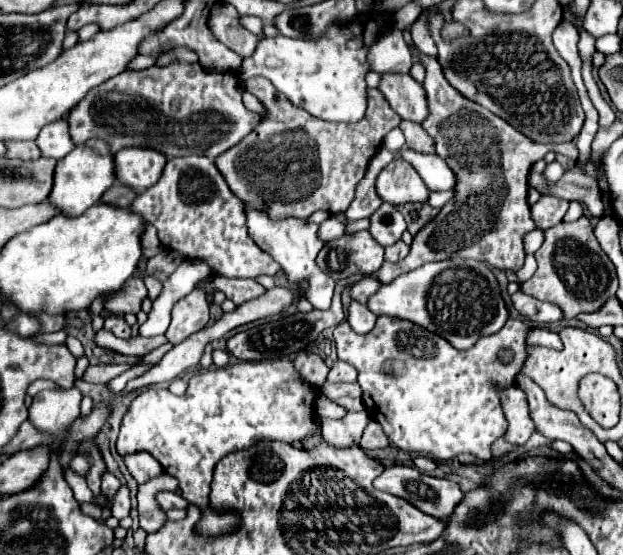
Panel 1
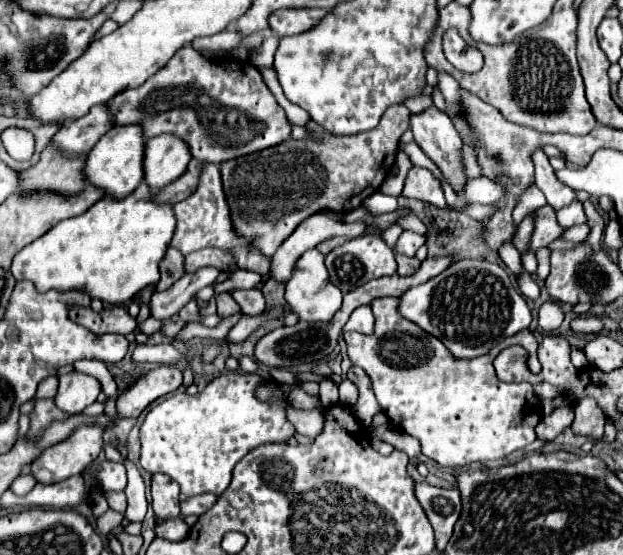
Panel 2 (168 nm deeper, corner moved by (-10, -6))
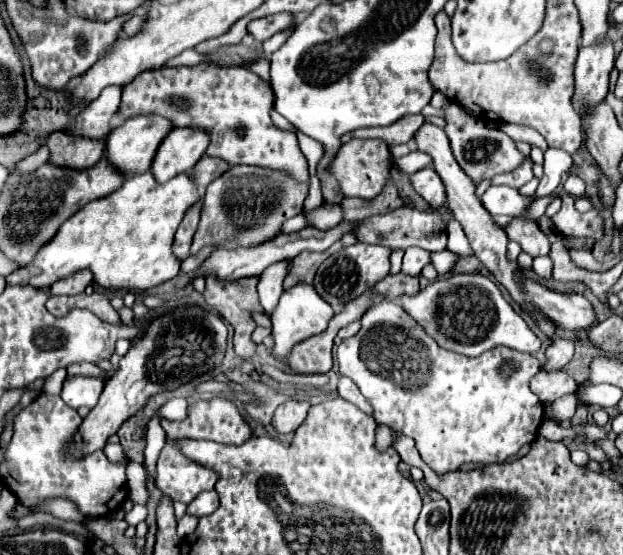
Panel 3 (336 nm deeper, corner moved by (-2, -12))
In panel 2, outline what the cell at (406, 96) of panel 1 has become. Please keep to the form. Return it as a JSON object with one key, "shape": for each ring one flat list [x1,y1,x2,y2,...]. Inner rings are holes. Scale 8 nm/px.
{"shape":[[431,106,419,114,411,114,411,132,419,148,441,168,453,190,461,192,467,180,459,162,463,142,459,142,451,118,447,118,443,110]]}

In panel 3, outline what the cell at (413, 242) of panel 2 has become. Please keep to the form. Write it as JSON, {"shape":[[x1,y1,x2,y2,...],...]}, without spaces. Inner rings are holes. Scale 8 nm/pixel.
{"shape":[[409,248,403,256,403,272,409,276,421,276,421,270,431,264,429,252,421,248]]}

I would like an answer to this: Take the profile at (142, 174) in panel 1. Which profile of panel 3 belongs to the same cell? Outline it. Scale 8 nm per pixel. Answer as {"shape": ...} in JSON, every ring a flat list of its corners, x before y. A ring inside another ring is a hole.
{"shape":[[175,128,159,146,151,172,157,182,167,182,181,172,191,170,205,154,209,144,207,132,199,128]]}

